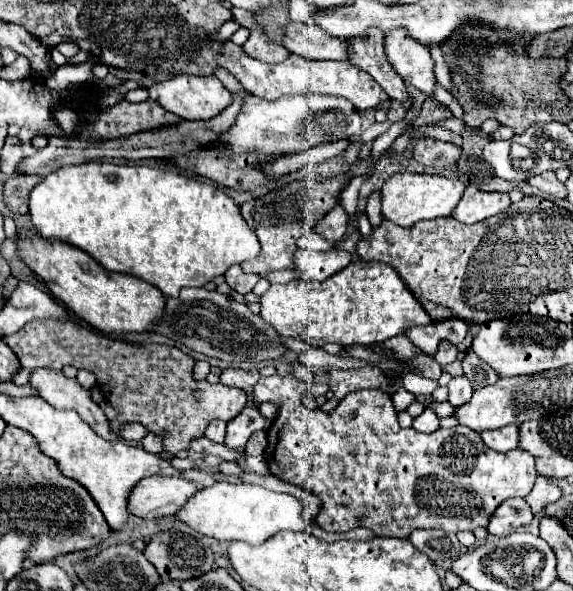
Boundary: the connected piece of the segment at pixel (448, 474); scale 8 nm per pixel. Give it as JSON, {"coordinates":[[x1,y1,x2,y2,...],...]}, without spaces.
{"coordinates":[[269,376,261,378,253,388,253,404,275,402,279,414,267,430,265,460,269,472,281,482,299,486,321,500,317,524,327,532,347,532,357,526,371,528,379,536,407,538,417,528,441,528,447,532,475,530,489,524,495,508,513,496,525,498,537,478,535,460,529,452,515,448,499,454,485,448,479,432,455,426,449,430,435,430,421,434,413,428,401,428,395,416,393,400,383,390,355,390,344,397,333,412,309,410,303,406,301,396,313,384,301,382,295,376]]}

